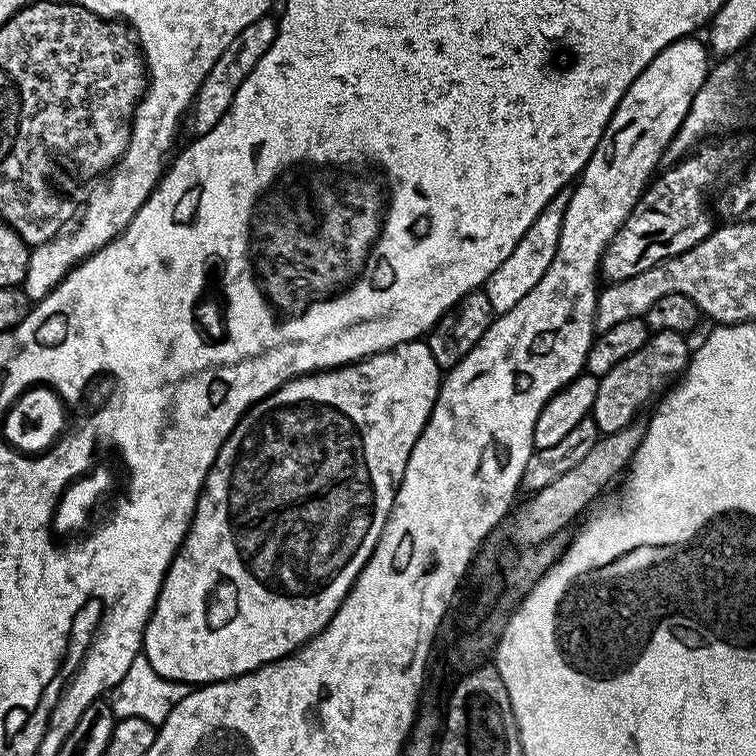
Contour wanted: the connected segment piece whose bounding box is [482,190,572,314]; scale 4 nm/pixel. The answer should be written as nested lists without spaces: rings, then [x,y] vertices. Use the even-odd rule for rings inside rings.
[[[568,190],[558,193],[545,206],[542,214],[538,214],[538,218],[534,218],[534,226],[530,226],[530,230],[526,230],[526,234],[522,234],[518,246],[514,246],[514,251],[510,253],[510,258],[506,258],[506,262],[502,262],[502,266],[498,266],[498,270],[494,270],[494,274],[490,274],[490,278],[482,286],[482,290],[486,294],[486,298],[490,298],[493,313],[499,314],[514,310],[514,306],[518,306],[518,302],[522,302],[522,298],[526,298],[526,294],[530,294],[530,290],[534,290],[534,286],[538,286],[538,282],[546,274],[546,270],[550,270],[550,262],[554,262],[554,254],[558,250],[558,238],[562,234],[566,206],[571,197],[571,191]]]

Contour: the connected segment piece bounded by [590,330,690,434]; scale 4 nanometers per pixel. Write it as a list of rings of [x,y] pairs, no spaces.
[[[674,330],[652,332],[642,350],[637,350],[635,354],[630,354],[630,358],[618,362],[618,366],[614,366],[610,374],[599,377],[590,418],[601,434],[617,432],[627,424],[633,423],[639,417],[636,415],[648,403],[651,405],[669,387],[670,382],[675,381],[683,373],[688,366],[690,355],[690,344],[688,348],[684,340],[687,339],[682,332]]]

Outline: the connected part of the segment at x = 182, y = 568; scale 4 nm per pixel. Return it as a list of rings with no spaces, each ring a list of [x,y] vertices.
[[[423,339],[411,340],[399,344],[389,352],[379,352],[354,364],[343,364],[341,368],[298,376],[249,408],[220,447],[214,466],[208,471],[188,533],[184,536],[180,549],[176,551],[176,557],[172,559],[148,625],[144,628],[142,653],[162,678],[191,686],[233,680],[235,676],[258,670],[263,664],[272,664],[284,656],[295,654],[298,649],[303,648],[304,643],[313,640],[326,627],[330,618],[334,618],[334,614],[342,606],[358,574],[366,566],[386,526],[386,518],[390,514],[396,489],[406,470],[410,450],[414,450],[414,442],[418,442],[434,410],[434,402],[440,393],[441,379],[442,370],[438,362],[434,362],[434,354],[430,354],[428,343]]]

